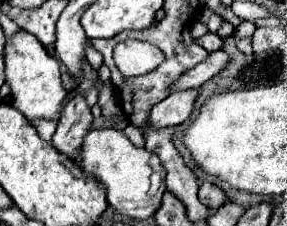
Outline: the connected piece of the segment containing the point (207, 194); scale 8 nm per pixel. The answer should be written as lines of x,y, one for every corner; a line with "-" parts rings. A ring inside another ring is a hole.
203,182
201,188
199,188
199,200
201,200
207,208
217,210
223,202
227,202
227,196
225,196
225,192
223,192
217,184

